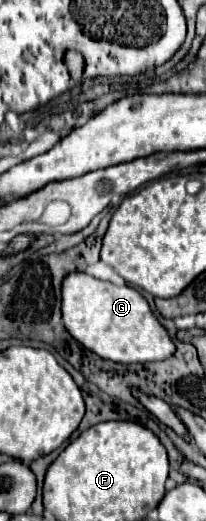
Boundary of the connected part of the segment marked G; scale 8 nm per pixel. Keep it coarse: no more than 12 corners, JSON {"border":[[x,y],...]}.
{"border":[[74,271],[66,331],[116,363],[168,359],[174,343],[130,285]]}

